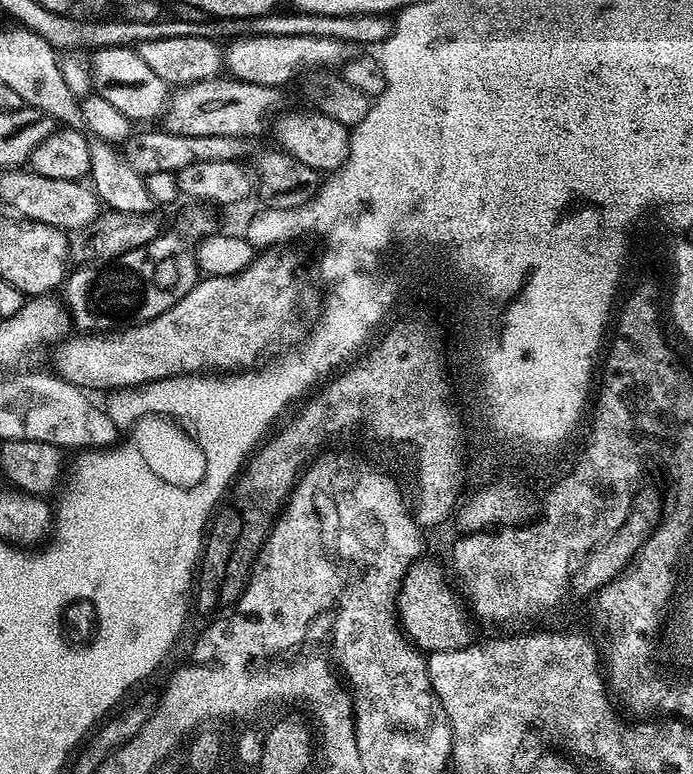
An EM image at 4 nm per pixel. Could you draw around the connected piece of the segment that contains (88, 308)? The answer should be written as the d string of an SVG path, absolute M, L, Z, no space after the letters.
M161 234L153 238L146 246L119 256L111 264L77 267L67 277L62 288L62 296L67 303L68 312L72 315L73 325L81 333L112 334L122 328L133 328L136 324L150 322L158 318L158 314L166 314L166 310L170 310L174 302L190 294L190 290L196 283L198 283L198 267L193 249L188 249L176 236Z

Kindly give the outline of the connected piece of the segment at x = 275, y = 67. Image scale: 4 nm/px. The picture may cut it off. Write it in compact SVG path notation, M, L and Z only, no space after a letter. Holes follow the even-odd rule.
M248 36L234 39L223 49L222 64L233 80L279 89L292 80L300 67L332 70L345 63L350 46L345 40L316 36ZM345 55L345 56L344 56ZM337 64L337 66L335 65Z

